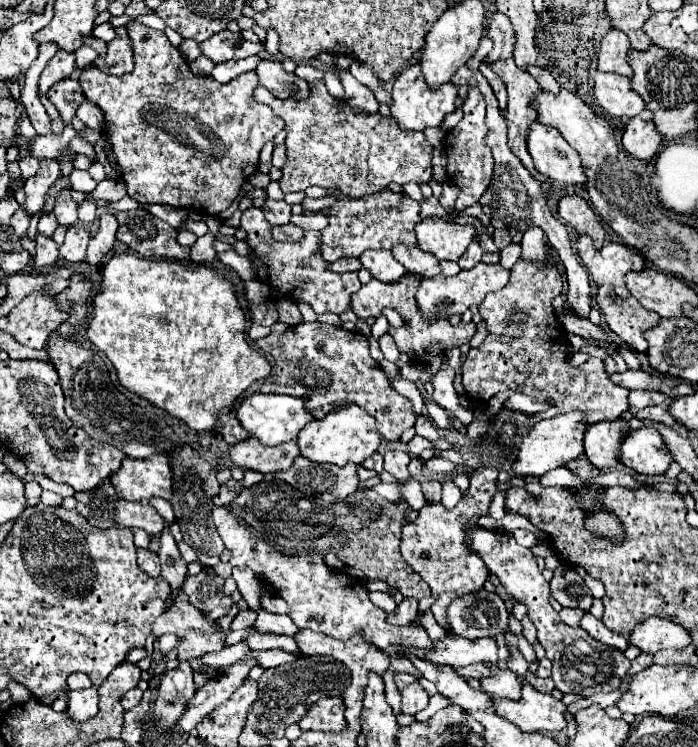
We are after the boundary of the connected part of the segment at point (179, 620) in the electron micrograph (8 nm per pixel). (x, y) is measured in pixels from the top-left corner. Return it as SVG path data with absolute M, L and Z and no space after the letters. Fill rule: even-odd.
M179 589L179 595L175 597L173 605L169 611L165 611L155 623L153 623L153 635L155 639L159 639L165 633L173 633L179 639L177 645L177 659L179 661L191 661L191 659L201 659L205 653L211 651L221 651L225 647L225 639L227 633L223 633L217 625L215 619L209 619L203 611L197 611L195 607L191 607L187 595L183 595L183 591Z

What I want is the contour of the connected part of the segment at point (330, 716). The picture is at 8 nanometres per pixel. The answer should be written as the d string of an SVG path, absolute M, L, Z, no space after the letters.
M325 697L315 703L309 713L299 721L303 731L343 731L347 727L343 699L341 697Z

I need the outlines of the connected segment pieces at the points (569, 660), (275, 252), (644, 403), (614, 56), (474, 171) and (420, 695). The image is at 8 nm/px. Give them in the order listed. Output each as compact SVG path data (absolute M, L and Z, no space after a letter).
M479 529L479 531L471 531L467 539L469 539L469 547L483 557L489 571L499 577L507 595L513 597L517 603L527 605L529 619L537 627L537 639L547 651L547 659L553 663L551 677L559 691L593 695L601 691L609 693L609 691L619 689L627 669L631 667L631 661L623 655L623 651L593 639L585 629L569 627L559 619L559 615L553 611L549 603L549 595L551 595L549 583L541 575L539 563L531 549L517 545L513 535L507 531L487 531L487 529L481 531Z
M251 207L243 211L241 215L241 229L247 231L247 243L251 245L249 257L253 261L254 270L259 273L259 281L267 283L271 287L271 299L289 299L289 301L307 301L315 313L345 313L351 309L351 295L359 291L361 283L357 279L357 273L333 273L329 271L327 261L319 255L319 231L305 231L303 241L299 243L277 243L271 235L271 227L267 219L263 217L261 209Z
M633 389L629 393L629 405L631 407L637 407L637 409L643 409L643 407L649 407L649 405L659 405L663 401L667 401L669 397L661 391L641 391L641 389Z
M611 29L603 39L599 47L599 71L611 71L619 75L631 77L633 71L627 63L627 51L629 51L629 39L619 29Z
M469 87L465 105L463 105L463 119L459 121L459 125L455 129L451 129L445 137L445 153L449 157L449 165L447 165L447 175L453 181L445 181L443 183L443 193L439 197L441 205L445 209L451 209L453 205L463 211L465 207L471 207L479 201L479 197L485 193L491 175L493 175L493 157L491 157L491 149L485 145L485 135L487 135L487 127L485 127L485 103L483 103L483 95L479 95L479 91L475 91L475 87Z
M413 683L413 685L407 685L403 691L401 691L401 713L407 713L407 715L415 715L419 713L421 709L427 707L429 703L429 697L425 693L425 689L419 685L419 683Z

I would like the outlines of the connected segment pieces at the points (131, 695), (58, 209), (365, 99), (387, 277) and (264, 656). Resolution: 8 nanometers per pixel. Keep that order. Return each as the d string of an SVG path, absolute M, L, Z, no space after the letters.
M133 687L131 691L127 691L127 693L123 695L121 705L129 711L129 709L133 709L133 707L137 707L137 705L141 703L141 697L143 697L143 691L141 691L139 687Z
M71 187L61 189L55 199L55 209L53 209L59 225L67 225L67 227L77 221L77 203L73 201L71 191L73 191Z
M339 71L339 79L343 83L343 89L345 89L345 97L343 101L363 113L377 113L379 111L379 103L375 99L375 95L365 87L361 85L349 71Z
M365 251L359 259L371 277L383 283L395 283L395 279L407 273L407 269L391 255L391 251Z
M271 649L271 651L253 651L251 655L257 657L257 663L259 663L261 667L277 667L277 665L291 663L291 661L297 659L295 655L285 653L285 651L281 651L281 649Z

